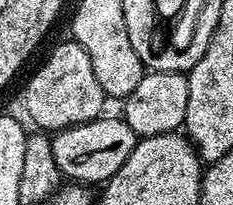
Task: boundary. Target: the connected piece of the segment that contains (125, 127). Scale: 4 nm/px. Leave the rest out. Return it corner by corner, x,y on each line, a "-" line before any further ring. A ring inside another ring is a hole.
108,115
96,117
89,123
60,129
51,137
54,160
65,179
86,186
94,186
96,182
102,184
117,173
129,158
139,137
123,117

